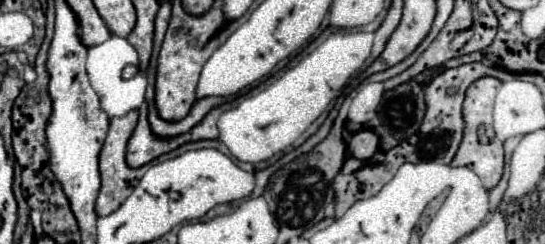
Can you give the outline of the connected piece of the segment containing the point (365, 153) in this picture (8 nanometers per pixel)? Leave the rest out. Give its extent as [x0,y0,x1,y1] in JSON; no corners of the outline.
[348,129,380,161]

